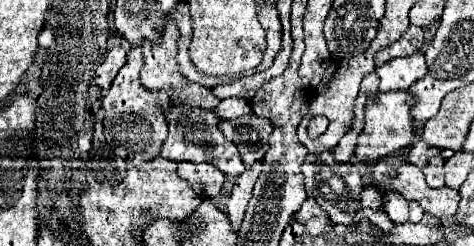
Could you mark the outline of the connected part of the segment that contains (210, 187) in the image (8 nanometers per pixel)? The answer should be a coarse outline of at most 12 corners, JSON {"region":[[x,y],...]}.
{"region":[[180,162],[177,174],[196,196],[214,198],[224,174],[208,162]]}

